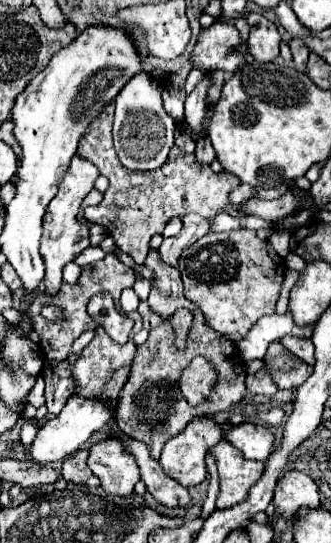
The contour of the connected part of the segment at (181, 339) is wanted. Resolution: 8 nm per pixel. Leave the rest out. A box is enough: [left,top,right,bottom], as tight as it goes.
[169,309,193,349]

